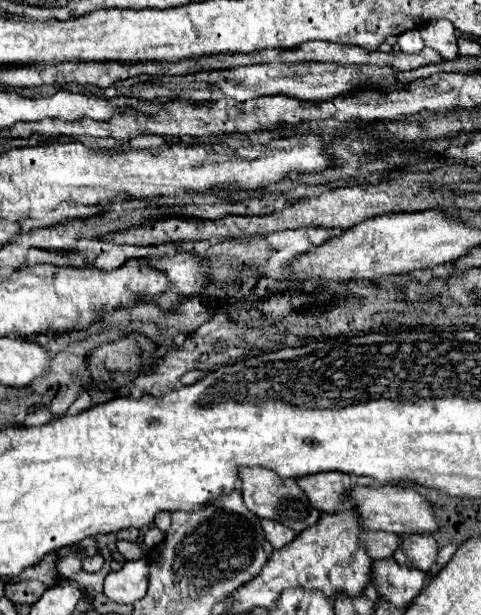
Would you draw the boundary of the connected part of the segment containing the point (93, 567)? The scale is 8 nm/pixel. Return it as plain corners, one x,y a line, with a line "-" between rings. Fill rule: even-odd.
99,552
92,558
89,557
82,562
82,568
88,573
94,573
100,570
103,566
104,559

